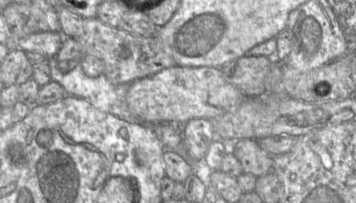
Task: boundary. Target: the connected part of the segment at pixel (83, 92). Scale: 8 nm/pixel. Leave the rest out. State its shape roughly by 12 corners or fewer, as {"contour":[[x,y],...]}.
{"contour":[[47,60],[51,80],[68,95],[129,123],[142,122],[125,101],[130,84],[89,77],[80,63],[63,73]]}

